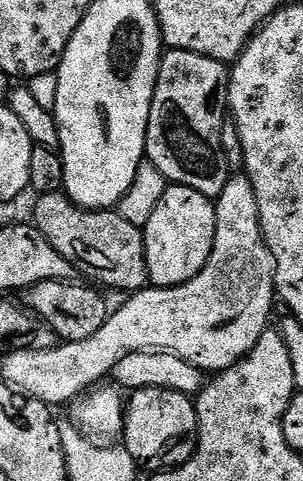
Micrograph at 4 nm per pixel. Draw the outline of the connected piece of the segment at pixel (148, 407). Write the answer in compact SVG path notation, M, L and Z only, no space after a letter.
M158 385L140 387L130 393L125 403L121 439L135 460L159 459L177 450L190 435L192 438L198 432L199 414L192 396Z

